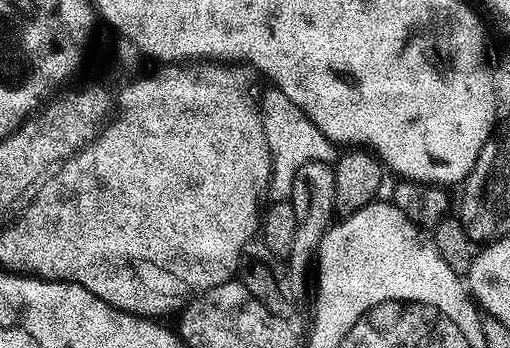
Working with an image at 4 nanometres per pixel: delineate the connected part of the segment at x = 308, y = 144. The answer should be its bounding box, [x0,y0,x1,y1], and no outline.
[261,87,335,200]

